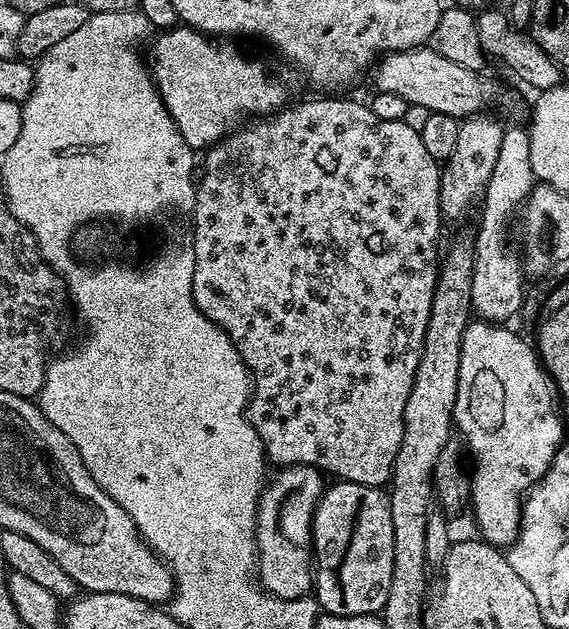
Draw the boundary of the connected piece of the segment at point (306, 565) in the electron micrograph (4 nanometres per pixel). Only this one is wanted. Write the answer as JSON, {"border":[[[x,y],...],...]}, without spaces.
{"border":[[[287,466],[276,472],[277,479],[268,483],[257,508],[259,581],[265,591],[276,598],[308,598],[315,586],[311,569],[315,562],[311,549],[313,513],[327,489],[327,482],[322,471],[314,466]]]}

